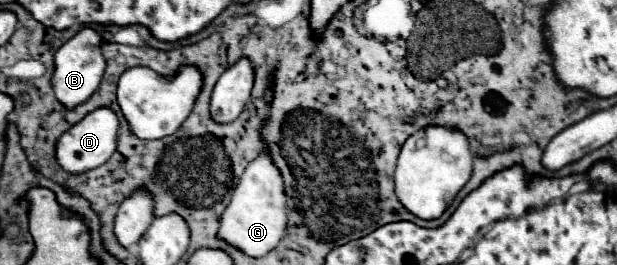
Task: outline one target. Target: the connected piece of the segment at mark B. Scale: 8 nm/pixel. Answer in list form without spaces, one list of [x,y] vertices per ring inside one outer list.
[[[82,28],[76,36],[72,36],[66,44],[58,48],[54,54],[54,72],[52,72],[52,88],[56,94],[56,100],[66,108],[72,110],[80,104],[84,104],[100,86],[106,62],[100,52],[100,34],[92,28]]]

